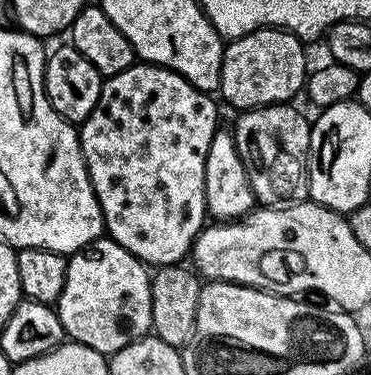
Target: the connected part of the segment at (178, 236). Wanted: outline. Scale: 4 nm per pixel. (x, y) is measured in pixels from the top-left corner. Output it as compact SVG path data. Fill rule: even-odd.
M135 63L127 71L119 71L119 75L104 78L95 111L91 111L86 121L80 122L83 159L103 211L105 233L146 266L184 262L190 256L193 241L206 224L207 147L211 147L211 139L219 128L218 102L213 100L210 94L195 88L175 71L161 65Z

